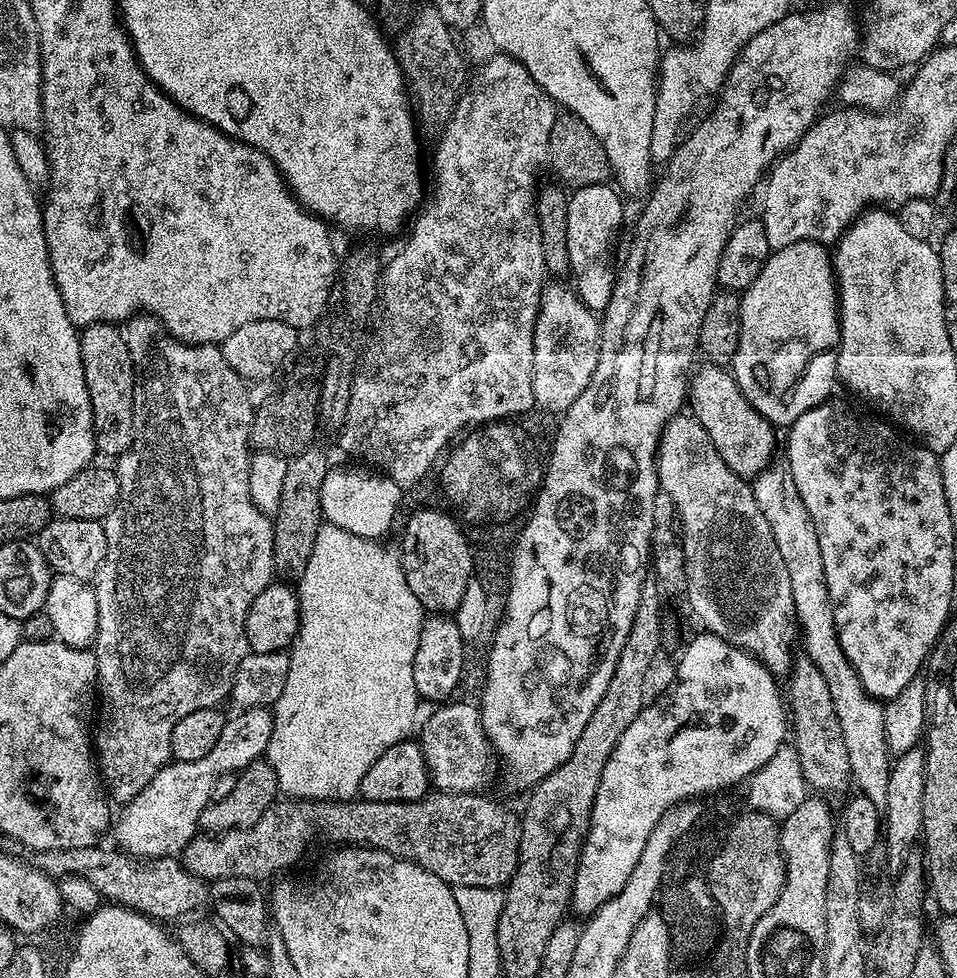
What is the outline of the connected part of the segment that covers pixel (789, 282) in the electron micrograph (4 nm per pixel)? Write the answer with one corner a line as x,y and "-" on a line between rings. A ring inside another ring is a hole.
803,240
794,242
794,246
775,249
769,255
766,266
762,266
762,274
754,278
749,288
745,288
740,296
740,345
732,353
730,371
744,395
746,402
758,411
769,423
778,428
791,426
798,418
814,406
824,403
833,395
832,387
837,387
838,377
836,374
836,363
838,362
837,350
840,349
840,321
838,319
838,289
834,275
834,260
829,249
815,240

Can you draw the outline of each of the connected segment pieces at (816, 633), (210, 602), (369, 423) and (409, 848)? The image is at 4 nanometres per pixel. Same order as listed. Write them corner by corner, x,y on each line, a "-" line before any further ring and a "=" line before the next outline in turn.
773,463
761,471
752,482
755,501
758,508
762,510
763,517
766,518
772,535
774,536
775,546
778,547
778,554
782,557
782,562
786,565
786,572
790,577
791,593
794,597
796,614
796,624
800,631
803,651
809,656
812,662
821,670
823,677
826,678
827,686
830,688
831,698
834,699
835,714
838,715
839,726
842,729
843,742
846,745
847,757
850,758
850,768
853,783
856,784
861,795
866,796
870,802
874,803
881,812
886,808
887,787
889,785
889,774
891,772
892,754
888,749
885,738
885,714
884,706
881,701
876,701
865,690
858,678
856,671
845,658
844,651
838,642
836,623
833,618
832,603
829,602
829,591
825,584
825,570
822,565
822,552
818,545
818,534
814,528
813,520
806,510
805,503
802,502
801,494
794,485
793,474
787,465
=
137,314
127,321
122,328
124,341
130,350
130,358
132,359
132,369
134,370
134,434
132,445
129,446
123,454
118,457
118,464
128,468
125,472
119,473
120,477
120,497
118,502
110,510
110,514
104,517
102,523
106,530
106,542
108,543
108,559
106,561
106,573
112,580
117,580
117,584
113,588
108,588
97,591
96,601
98,602
98,626
96,627
96,639
94,641
94,655
96,657
96,678
98,681
98,705
100,704
100,717
95,717
94,720
94,759
98,765
98,771
102,777
102,783
106,789
107,795
113,801
117,800
117,805
123,806
128,804
138,794
142,794
142,790
146,790
146,786
150,786
150,780
154,778
154,774
158,774
158,770
162,770
173,759
172,747
170,746
170,738
174,734
174,726
178,726
178,722
182,722
182,718
186,718
186,714
194,714
194,710
202,710
203,708
215,708
223,705
223,700
229,699
232,691
232,679
238,670
238,666
242,662
242,658
246,658
249,654
248,643
246,642
246,614
250,610
250,605
253,604
254,598
258,598
258,594
262,594
262,590
266,590
268,584
273,583
276,567
274,566
274,530
272,529
273,517
262,514
262,510
258,510
258,506
254,506
254,498
250,498
250,430
252,429
252,413
254,411
254,400
248,397
249,385
239,376
235,370
228,365
226,358
221,354
219,347
215,344
184,344
181,340
175,340
174,337
160,325
160,321
155,316
147,314
=
492,55
496,56
490,57
484,68
478,69
473,76
471,73
464,91
456,99
452,117
439,133
440,145
436,148
436,197
433,198
432,205
417,218
416,225
412,228
412,237
405,242
404,249
389,264
387,261
383,269
378,299
380,325
377,326
376,333
371,333
371,343
362,356
362,367
353,378
346,422
336,438
342,451
362,458
363,463
390,477
404,490
416,485
429,472
440,452
442,454
447,449
446,444
450,438
464,426
468,428
516,418
512,416
536,408
532,389
534,326
540,309
540,296
544,293
544,285
550,276
546,258
542,254
542,232
536,217
536,167
539,164
548,164
550,130
558,115
558,105
550,98
550,94
546,94
546,90
542,90
542,86
538,86
538,82
534,82
522,62
512,56
=
435,790
429,791
427,796
423,796
422,798
418,798
414,802
370,802
369,800
363,798
353,798
350,800
297,800
295,798
280,798
277,799
275,804
271,804
267,810
262,814
262,818
256,823
254,826
250,826
249,828
235,828
234,830
230,830
229,832
221,832
219,834
198,834
191,840
191,842
184,847
184,851
182,853
182,863
184,869
190,874
194,874
198,877
199,880
205,882
211,882
213,880
221,880
222,878
250,878
251,880
258,880
261,882
267,881
267,876
275,877
277,874
275,872
280,872
283,868
288,868
292,863
295,862
296,859
299,858
300,855
304,852
304,847
307,846
308,843
311,842
315,836
324,836
328,835
330,839
333,840
333,845
336,846
367,846
370,848
377,848
378,850
382,850
383,852
388,852
391,856
398,857
399,860
409,860
410,862
414,862
418,866
422,866
422,870
430,870
430,874
438,874
438,878
442,878
442,882
446,882
447,884
452,885
453,889
462,887
462,886
474,886
474,887
488,887
488,888
496,888
503,889
505,885
507,885
508,881
512,879
512,875
516,873
516,867
518,866
518,850
520,849
520,822
517,816
517,813
512,813
510,809
503,808
500,804
495,804
494,801
491,800
490,797
484,796
485,794
477,794
474,792
437,792

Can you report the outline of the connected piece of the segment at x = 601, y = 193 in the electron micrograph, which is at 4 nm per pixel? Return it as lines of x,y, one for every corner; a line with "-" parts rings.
611,183
595,184
573,191
568,202
568,249
570,272
576,275
574,291
591,312
602,314
610,302
614,283
612,239
624,220
621,193

